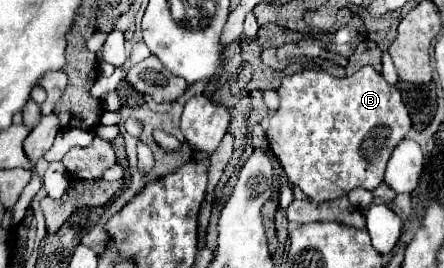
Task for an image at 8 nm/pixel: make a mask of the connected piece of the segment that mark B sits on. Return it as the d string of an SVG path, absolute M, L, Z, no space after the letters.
M362 67L350 77L334 77L326 71L304 71L290 75L276 89L280 107L270 119L266 137L292 185L298 185L314 201L330 201L348 195L352 189L376 189L386 171L394 147L406 137L412 121L400 91L372 67Z

